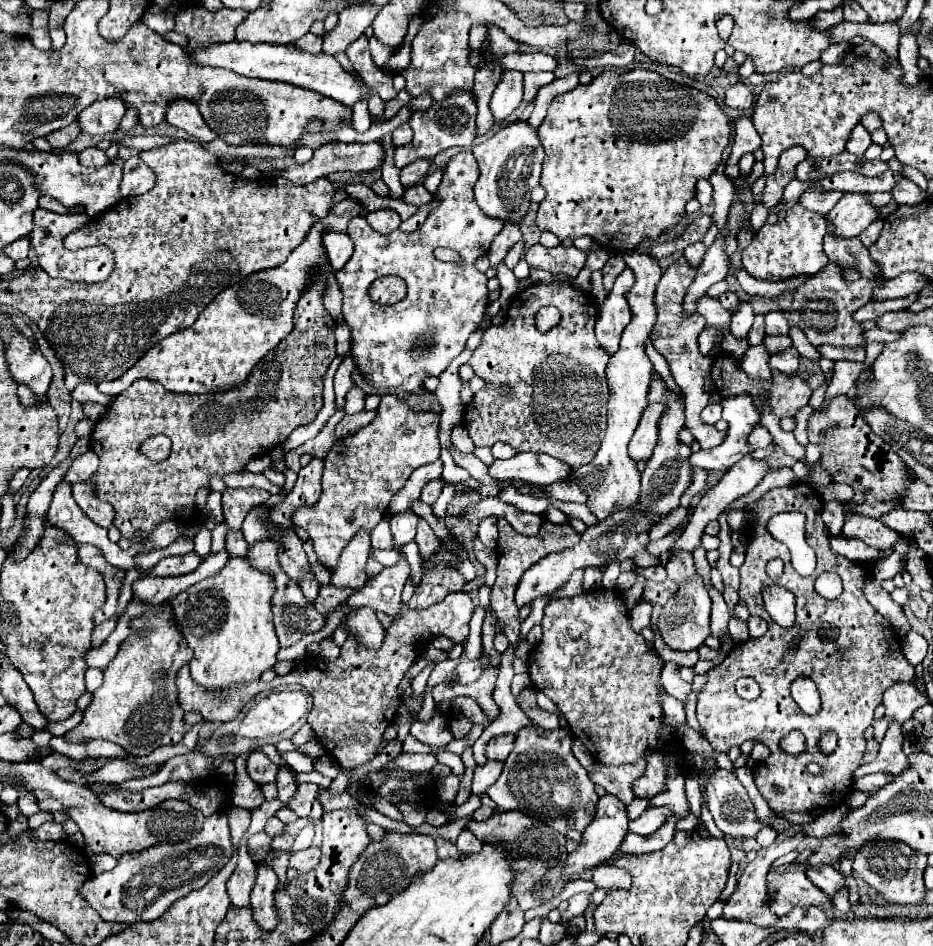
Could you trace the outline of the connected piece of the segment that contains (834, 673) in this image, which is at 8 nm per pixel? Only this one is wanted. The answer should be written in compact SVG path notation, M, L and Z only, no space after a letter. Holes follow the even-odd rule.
M791 485L791 487L781 487L781 489L771 489L767 491L759 501L755 502L755 505L749 507L751 513L757 515L757 527L753 529L753 533L749 535L749 545L747 545L747 557L745 557L745 563L741 565L741 589L739 589L739 597L745 601L745 605L749 607L751 615L759 615L763 617L767 623L769 623L769 633L765 633L761 639L757 641L745 641L741 645L735 645L729 655L723 659L721 665L717 665L715 669L707 671L707 685L705 689L699 693L699 703L697 703L697 721L699 721L699 727L701 727L701 735L709 741L709 745L717 751L717 753L727 753L731 747L735 745L741 745L749 739L753 741L759 741L763 745L767 745L771 749L771 755L761 763L761 769L759 769L759 763L753 765L753 779L755 779L755 785L757 789L761 791L761 795L765 797L765 801L769 803L769 807L775 811L775 813L783 813L783 811L813 811L813 809L827 809L827 807L835 807L835 805L841 805L843 803L843 797L851 791L851 779L853 779L853 771L861 765L861 759L863 759L863 749L865 749L865 739L863 739L863 731L872 725L873 713L877 709L877 705L881 703L883 699L883 691L887 687L891 687L893 683L899 683L899 681L909 681L909 683L915 683L917 681L917 675L915 675L915 667L903 657L901 653L901 641L895 639L895 629L885 621L885 617L865 599L861 587L867 579L867 567L865 565L859 565L859 563L849 563L849 559L841 557L841 555L835 555L831 549L829 549L829 531L825 527L825 523L821 521L821 501L817 497L817 493L813 493L815 489L811 489L809 485ZM797 511L803 513L807 517L807 543L815 549L817 553L817 569L813 575L809 577L801 577L793 567L791 567L791 555L789 555L789 549L773 539L773 535L767 531L767 523L774 515L782 512ZM773 557L779 557L783 559L785 563L785 571L779 579L771 579L767 573L765 573L765 565L773 559ZM823 571L833 571L833 573L839 573L839 577L843 579L843 593L841 597L833 599L833 601L827 601L823 599L821 595L817 595L815 591L815 579L823 573ZM771 585L779 585L779 587L785 587L789 589L793 595L795 595L795 601L797 601L797 625L799 627L793 627L793 629L783 629L779 627L777 623L773 623L773 619L769 617L769 613L765 611L763 607L763 597L759 597L767 587ZM789 641L799 641L797 647L793 647L793 651L789 653ZM739 677L753 677L759 687L761 687L761 695L759 699L755 701L745 701L741 699L737 693L735 693L735 681ZM797 677L809 677L817 687L819 687L819 693L821 693L821 711L817 715L805 715L799 705L793 701L791 697L791 683L797 679ZM791 729L799 729L805 739L807 739L807 751L803 755L787 755L785 751L779 749L779 739L783 735L787 735ZM825 733L837 733L839 737L839 745L837 749L831 753L831 755L823 755L821 749L819 749L819 737L825 735ZM807 763L819 763L823 765L823 775L821 777L815 777L815 775L809 775L805 771L805 765Z

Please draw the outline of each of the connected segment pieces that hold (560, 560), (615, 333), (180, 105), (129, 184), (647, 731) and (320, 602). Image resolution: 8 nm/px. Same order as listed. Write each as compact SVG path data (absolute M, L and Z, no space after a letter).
M653 377L651 379L651 387L649 387L649 395L647 395L647 403L665 403L663 415L659 419L659 441L657 447L653 451L653 457L649 459L643 475L641 475L641 499L639 503L631 509L623 509L613 513L609 519L605 519L601 525L597 527L589 527L585 531L585 535L581 537L581 543L577 543L573 549L555 553L555 555L547 555L545 559L541 559L539 563L535 563L533 567L529 567L529 571L523 573L517 591L515 591L515 603L517 607L523 607L527 603L531 603L535 597L545 595L547 591L555 591L559 589L569 575L575 569L585 569L585 567L595 567L601 563L613 563L619 561L619 551L625 547L627 539L637 539L637 535L641 531L649 531L649 525L653 519L667 515L669 511L673 511L675 507L679 507L681 495L687 491L687 487L691 485L691 465L689 465L689 455L691 455L691 447L679 441L679 431L685 425L685 403L683 403L683 395L681 391L669 389L667 383L661 377Z
M627 267L617 277L617 281L615 281L609 297L605 299L605 303L601 303L599 309L597 309L595 335L597 335L597 341L601 343L601 347L605 347L605 351L609 351L609 355L615 355L615 351L619 347L621 333L631 319L631 311L629 311L629 303L625 299L625 291L631 289L633 283L635 283L635 275Z
M177 99L169 105L167 123L171 123L173 127L183 129L185 133L189 133L189 135L193 135L193 137L197 137L205 143L219 137L213 129L207 127L201 113L197 111L197 105L191 103L191 101L185 101L185 99Z
M133 155L125 161L125 173L123 173L123 183L121 183L121 195L131 197L131 195L141 195L153 189L155 185L155 175L145 167L143 159Z
M595 589L579 597L571 599L555 599L547 603L543 615L543 639L533 649L529 657L529 675L537 689L541 689L563 713L569 723L573 737L581 739L587 751L601 763L609 765L625 765L635 763L639 755L649 753L649 763L633 785L637 797L655 797L665 789L667 769L663 759L669 755L687 773L683 767L687 749L681 747L679 739L659 743L657 731L661 727L661 705L657 701L659 695L659 659L649 651L647 641L635 633L629 625L629 611L623 605L623 599L617 589Z
M325 585L323 589L319 589L319 595L315 599L315 607L319 613L327 615L331 609L335 609L337 605L341 605L347 595L351 595L353 591L349 589L339 589L339 587L333 587L333 585Z

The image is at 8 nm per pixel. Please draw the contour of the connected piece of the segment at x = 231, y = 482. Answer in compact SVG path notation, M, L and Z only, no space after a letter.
M236 472L225 475L223 479L229 488L245 488L256 487L265 489L271 493L271 495L279 494L283 491L283 488L272 484L263 474L254 474L250 472Z

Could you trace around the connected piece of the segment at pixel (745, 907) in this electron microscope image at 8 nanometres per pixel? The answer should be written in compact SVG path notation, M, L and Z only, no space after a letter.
M789 831L789 833L781 833L781 835L777 837L777 841L775 841L771 847L759 849L759 851L757 851L757 857L745 867L743 875L739 877L739 883L737 883L735 893L731 895L731 899L727 901L727 905L723 907L723 915L725 915L727 919L739 919L739 921L751 921L751 919L755 921L755 919L757 919L759 925L773 925L773 923L777 921L777 915L773 915L773 913L769 911L769 907L765 907L767 871L769 871L769 865L771 865L777 857L781 857L781 855L785 855L785 853L797 849L803 839L805 839L803 835L799 835L799 833L795 833L795 831Z

